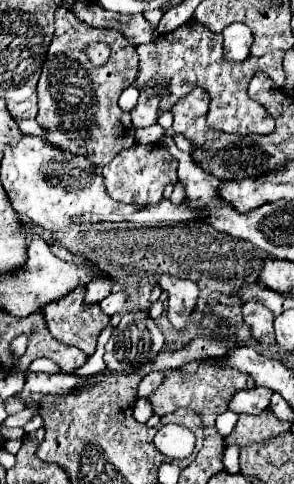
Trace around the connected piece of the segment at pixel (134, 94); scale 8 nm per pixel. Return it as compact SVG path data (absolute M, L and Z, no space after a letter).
M130 85L122 95L120 95L120 101L118 101L118 107L122 111L132 111L136 107L136 101L138 101L138 91L134 85Z

